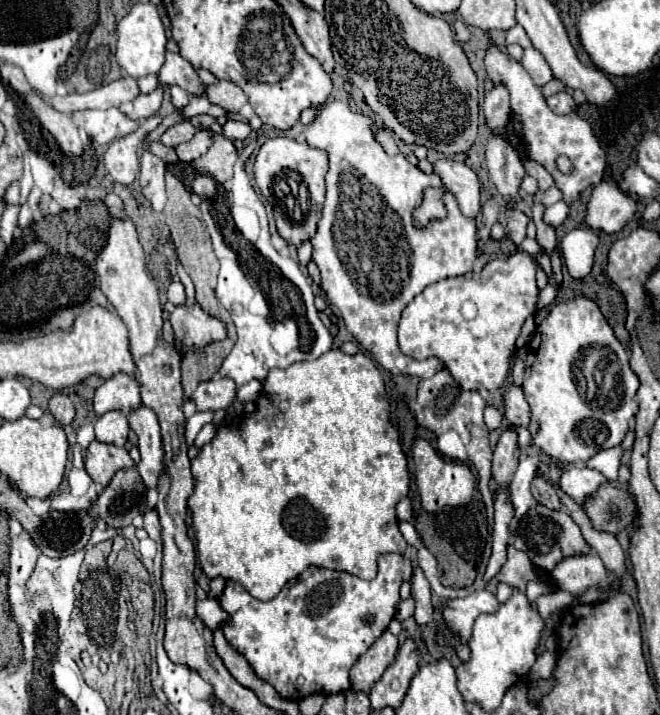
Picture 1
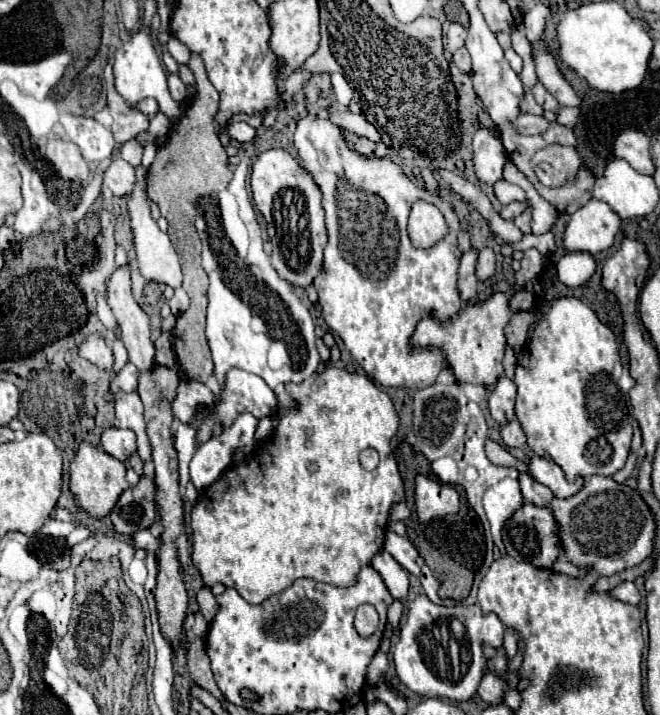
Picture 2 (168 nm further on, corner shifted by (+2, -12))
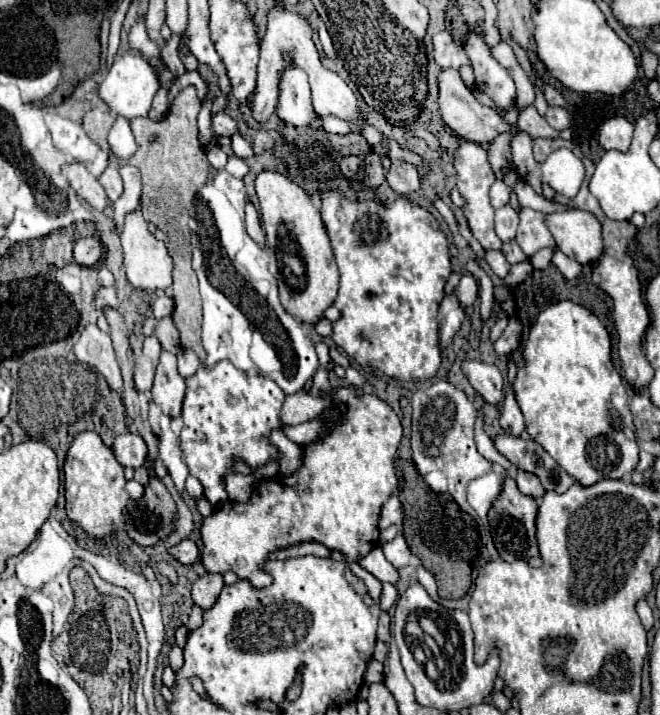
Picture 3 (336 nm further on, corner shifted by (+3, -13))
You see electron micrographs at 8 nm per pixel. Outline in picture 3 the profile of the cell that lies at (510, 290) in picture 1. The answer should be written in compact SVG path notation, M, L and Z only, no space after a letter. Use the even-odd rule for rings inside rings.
M542 248L542 250L538 250L534 256L530 256L530 260L532 260L532 264L534 264L536 270L544 270L544 268L548 268L548 264L550 264L550 260L552 260L552 250Z

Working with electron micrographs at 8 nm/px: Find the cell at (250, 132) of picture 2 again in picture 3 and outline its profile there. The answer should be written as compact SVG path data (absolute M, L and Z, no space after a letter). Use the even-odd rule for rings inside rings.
M224 112L212 116L212 128L218 130L218 136L234 136L234 134L238 134L236 120L232 116L224 114Z

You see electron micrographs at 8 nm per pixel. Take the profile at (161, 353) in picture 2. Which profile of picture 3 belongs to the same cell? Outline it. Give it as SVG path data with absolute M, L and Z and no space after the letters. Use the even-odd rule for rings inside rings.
M148 336L144 340L144 352L134 364L134 388L138 392L144 392L144 394L150 392L160 354L162 354L162 346L160 346L158 338L156 336Z

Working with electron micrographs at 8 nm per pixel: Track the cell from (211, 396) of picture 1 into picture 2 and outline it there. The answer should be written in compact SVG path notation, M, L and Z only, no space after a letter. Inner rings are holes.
M185 379L179 383L177 395L171 403L173 415L181 423L191 423L191 419L195 417L195 407L199 407L199 403L215 403L215 395L203 383Z

